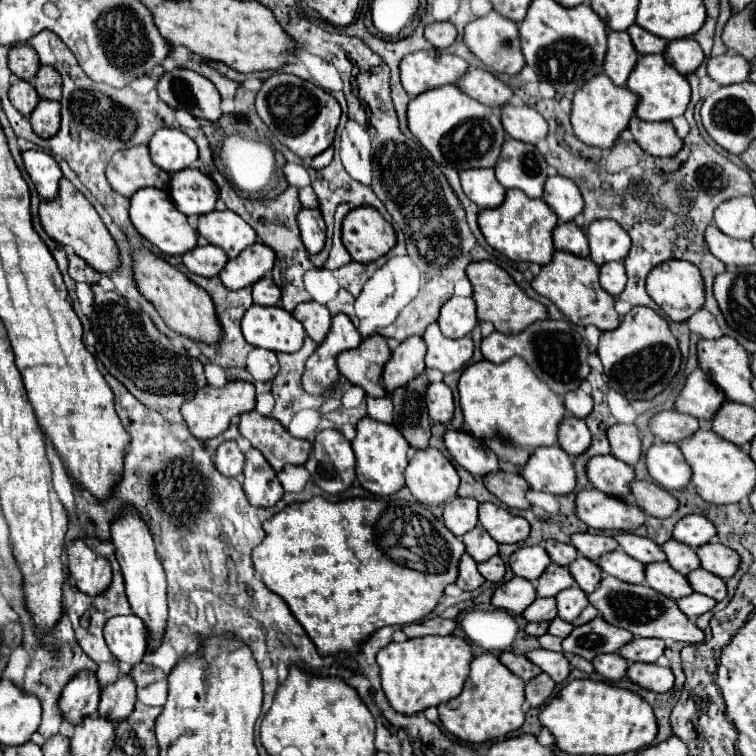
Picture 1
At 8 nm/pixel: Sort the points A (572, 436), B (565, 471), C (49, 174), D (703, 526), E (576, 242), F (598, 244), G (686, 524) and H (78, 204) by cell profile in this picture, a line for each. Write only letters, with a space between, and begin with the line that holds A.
A
B
C
D G
E
F
H

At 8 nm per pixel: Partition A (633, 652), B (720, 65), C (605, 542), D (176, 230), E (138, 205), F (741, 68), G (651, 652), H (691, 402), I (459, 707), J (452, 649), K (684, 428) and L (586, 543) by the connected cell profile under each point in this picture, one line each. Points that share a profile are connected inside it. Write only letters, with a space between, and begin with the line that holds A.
A G
B F
C L
D E
H
I
J
K

